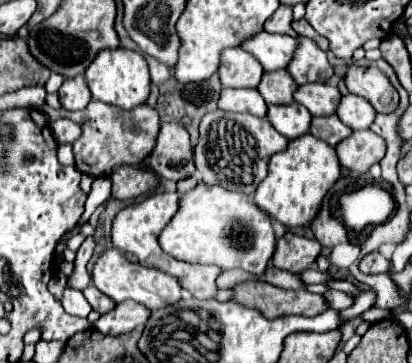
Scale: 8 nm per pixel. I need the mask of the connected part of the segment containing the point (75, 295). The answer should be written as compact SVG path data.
M64 290L64 296L62 296L62 306L68 314L72 316L80 316L80 318L86 318L90 314L90 304L86 302L86 298L82 296L82 292L78 290Z

